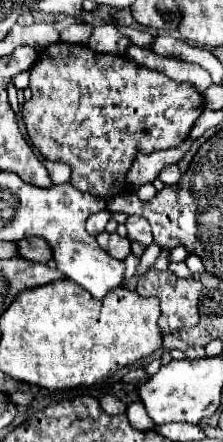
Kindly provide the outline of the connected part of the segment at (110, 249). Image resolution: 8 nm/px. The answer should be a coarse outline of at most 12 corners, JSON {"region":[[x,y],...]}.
{"region":[[99,233],[97,243],[113,259],[125,261],[131,243],[117,233]]}

